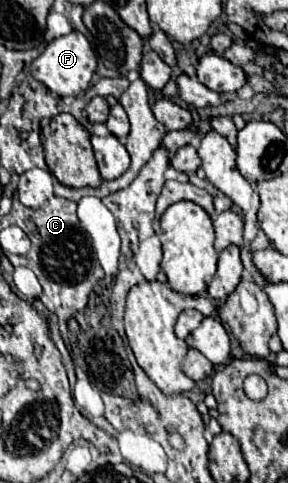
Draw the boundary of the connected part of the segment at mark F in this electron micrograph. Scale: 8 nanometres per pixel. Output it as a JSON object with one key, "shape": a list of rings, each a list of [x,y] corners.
{"shape":[[[71,32],[67,36],[61,36],[57,40],[53,40],[43,54],[33,60],[31,64],[31,74],[35,80],[39,80],[41,84],[45,84],[51,92],[59,94],[59,96],[79,96],[83,94],[89,84],[91,84],[91,76],[97,70],[97,56],[89,44],[89,40],[81,34],[81,32]]]}

